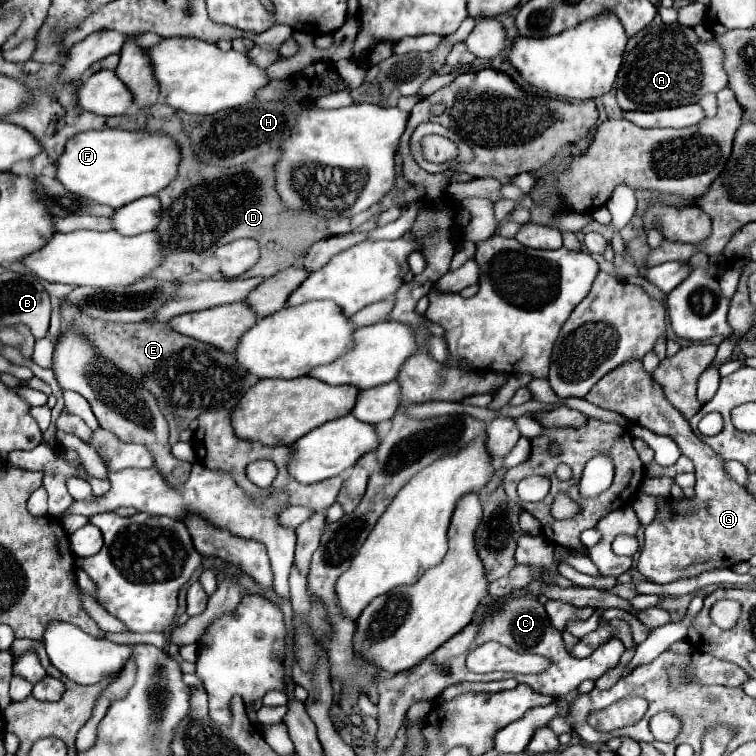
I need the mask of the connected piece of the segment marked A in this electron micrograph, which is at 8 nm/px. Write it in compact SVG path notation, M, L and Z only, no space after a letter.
M656 26L650 28L636 48L626 56L616 84L618 104L626 112L654 112L686 106L728 86L724 50L718 42L700 42L694 30L688 26Z

